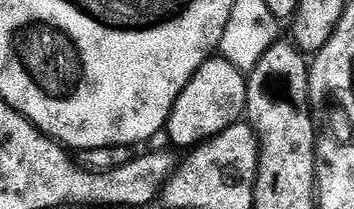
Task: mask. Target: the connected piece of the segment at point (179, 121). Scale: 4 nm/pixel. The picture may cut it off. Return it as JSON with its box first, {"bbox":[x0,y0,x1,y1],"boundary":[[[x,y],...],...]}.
{"bbox":[165,56,247,150],"boundary":[[[212,56],[205,60],[188,86],[181,91],[168,118],[165,134],[175,144],[173,146],[186,150],[195,148],[238,123],[245,112],[247,84],[246,75],[224,57]]]}

